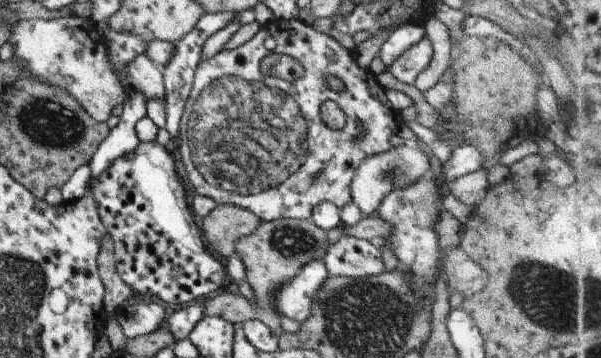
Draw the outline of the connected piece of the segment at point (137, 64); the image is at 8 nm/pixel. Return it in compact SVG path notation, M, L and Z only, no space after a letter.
M140 54L126 67L129 74L126 76L130 84L130 92L141 91L149 99L159 99L162 103L165 98L163 73L147 55Z

